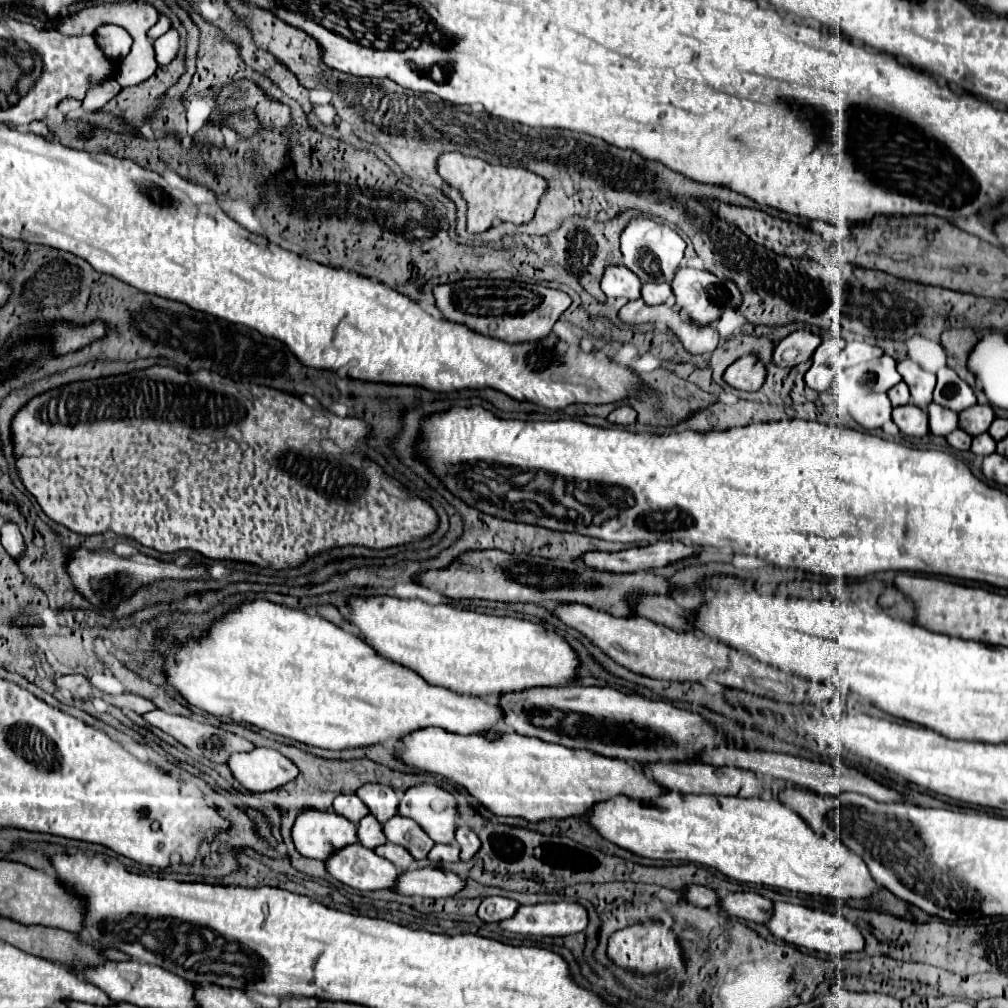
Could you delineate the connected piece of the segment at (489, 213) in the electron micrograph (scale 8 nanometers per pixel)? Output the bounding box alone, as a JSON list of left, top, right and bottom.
[436,152,548,234]

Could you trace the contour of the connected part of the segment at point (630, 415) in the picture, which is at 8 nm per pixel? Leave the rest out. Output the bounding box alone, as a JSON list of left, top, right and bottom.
[608,404,638,424]

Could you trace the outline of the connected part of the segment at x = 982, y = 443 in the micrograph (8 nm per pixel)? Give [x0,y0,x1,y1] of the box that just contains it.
[970,432,996,456]

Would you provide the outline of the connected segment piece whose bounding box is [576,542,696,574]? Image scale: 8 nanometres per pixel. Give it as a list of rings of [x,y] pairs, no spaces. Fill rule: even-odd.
[[[656,542],[642,548],[628,548],[622,552],[586,552],[576,562],[582,562],[588,568],[604,572],[638,572],[648,568],[660,568],[680,558],[692,556],[694,546],[684,546],[680,542]]]

